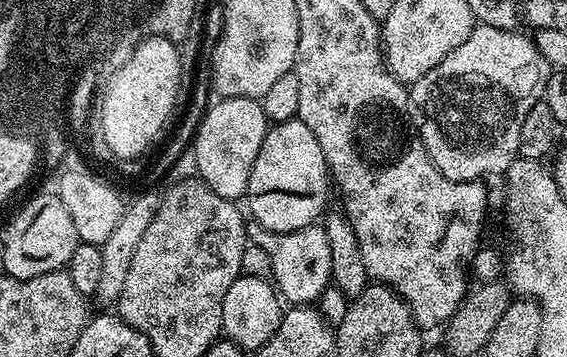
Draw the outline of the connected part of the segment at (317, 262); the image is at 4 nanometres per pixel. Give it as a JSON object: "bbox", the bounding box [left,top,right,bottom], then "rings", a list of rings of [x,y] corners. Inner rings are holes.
{"bbox":[246,222,332,306],"rings":[[[250,222],[246,226],[249,243],[260,246],[272,262],[272,283],[281,299],[290,306],[313,305],[324,290],[331,287],[332,253],[328,247],[328,234],[321,223],[315,222],[300,230],[273,232]]]}

